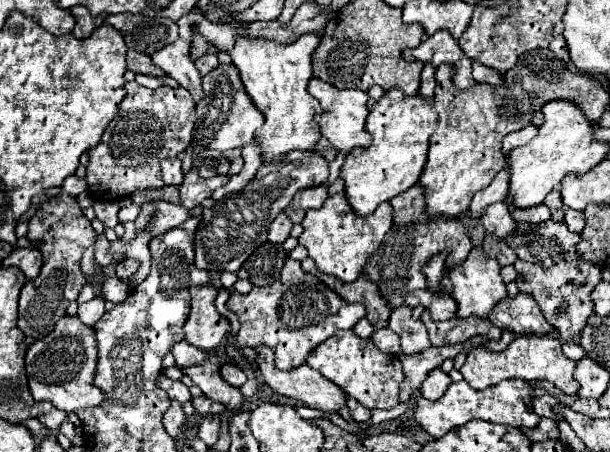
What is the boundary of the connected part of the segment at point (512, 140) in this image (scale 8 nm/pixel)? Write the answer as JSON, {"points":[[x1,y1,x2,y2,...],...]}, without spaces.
{"points":[[529,125,529,127,521,129,521,131,509,133,509,135,503,139,503,153,509,155,509,151,513,151,513,147,519,147,519,145,529,143,535,135,537,135,537,127,533,127,533,125]]}

